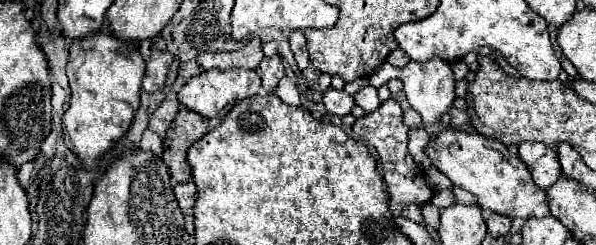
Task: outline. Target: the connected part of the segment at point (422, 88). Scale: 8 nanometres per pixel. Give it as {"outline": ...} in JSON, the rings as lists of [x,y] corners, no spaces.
{"outline":[[[430,58],[428,62],[410,62],[406,64],[404,68],[394,68],[390,64],[382,64],[378,68],[378,72],[374,72],[370,76],[370,84],[374,88],[380,88],[380,86],[387,84],[391,79],[400,78],[404,82],[404,94],[406,94],[406,100],[408,104],[422,116],[422,120],[426,124],[430,122],[436,122],[444,112],[450,110],[456,94],[454,94],[454,74],[452,74],[452,68],[446,60],[442,58]]]}

